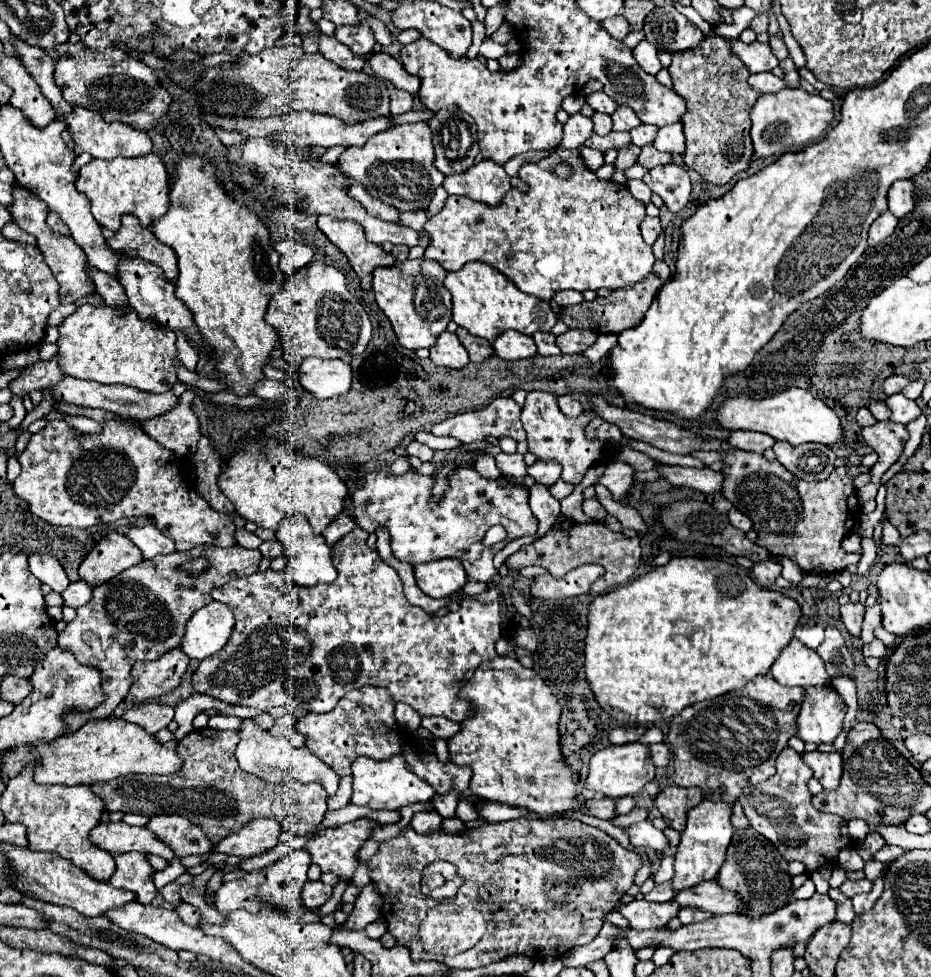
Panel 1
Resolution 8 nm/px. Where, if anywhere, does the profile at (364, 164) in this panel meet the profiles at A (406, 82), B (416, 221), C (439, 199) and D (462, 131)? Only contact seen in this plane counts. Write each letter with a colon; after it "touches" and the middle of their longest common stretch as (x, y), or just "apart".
A: apart
B: touches (412, 210)
C: touches (432, 197)
D: touches (433, 151)

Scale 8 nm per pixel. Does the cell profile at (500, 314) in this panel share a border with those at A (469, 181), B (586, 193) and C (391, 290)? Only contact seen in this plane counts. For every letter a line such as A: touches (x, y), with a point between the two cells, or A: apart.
A: apart
B: touches (504, 275)
C: touches (451, 298)

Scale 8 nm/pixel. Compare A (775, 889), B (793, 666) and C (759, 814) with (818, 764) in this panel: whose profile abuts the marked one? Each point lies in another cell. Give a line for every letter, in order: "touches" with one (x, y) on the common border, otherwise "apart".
A: apart
B: apart
C: touches (808, 765)

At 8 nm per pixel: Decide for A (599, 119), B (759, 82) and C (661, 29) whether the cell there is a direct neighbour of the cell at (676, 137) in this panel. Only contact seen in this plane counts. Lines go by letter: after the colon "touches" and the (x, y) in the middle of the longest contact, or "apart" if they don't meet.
A: apart
B: apart
C: apart

